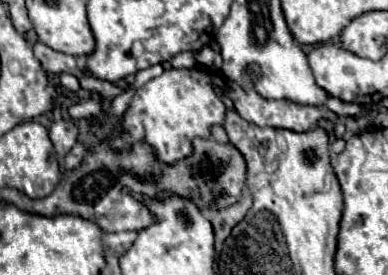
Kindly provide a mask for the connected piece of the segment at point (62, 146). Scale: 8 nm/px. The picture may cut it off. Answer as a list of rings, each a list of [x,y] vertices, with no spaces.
[[[55,121],[49,129],[49,139],[57,151],[57,157],[65,157],[77,143],[77,127],[71,121]]]

